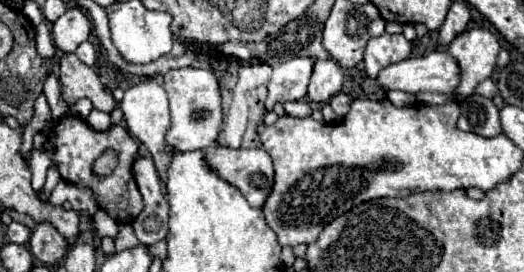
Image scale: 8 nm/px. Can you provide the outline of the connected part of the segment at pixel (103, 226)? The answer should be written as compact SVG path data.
M96 210L92 224L94 224L94 232L98 238L104 238L104 236L116 238L116 234L118 234L118 222L114 222L104 210Z

